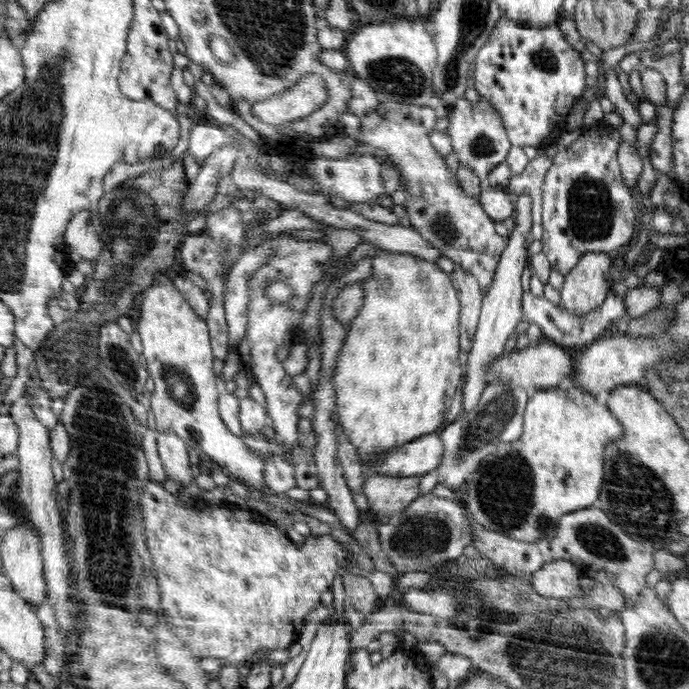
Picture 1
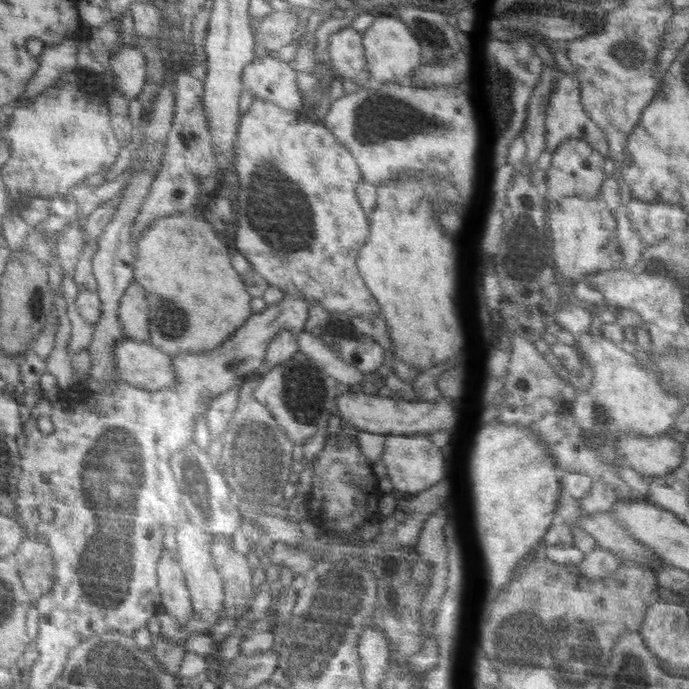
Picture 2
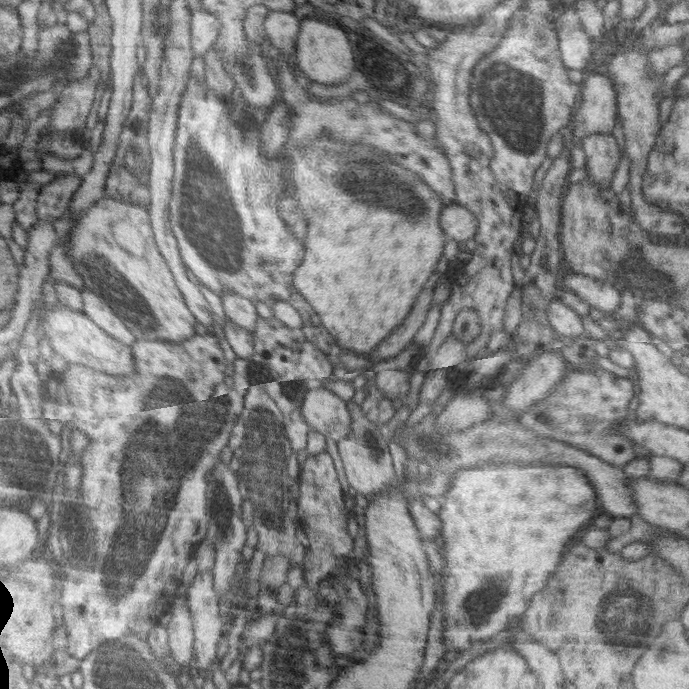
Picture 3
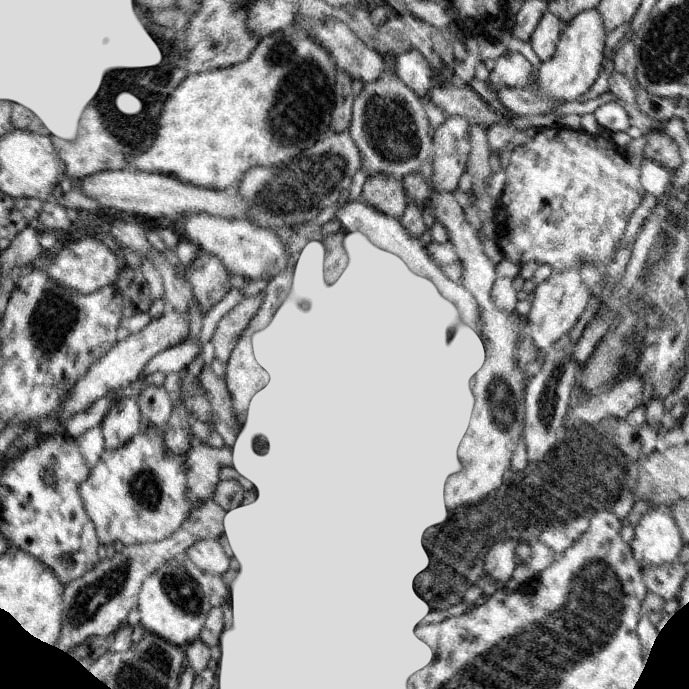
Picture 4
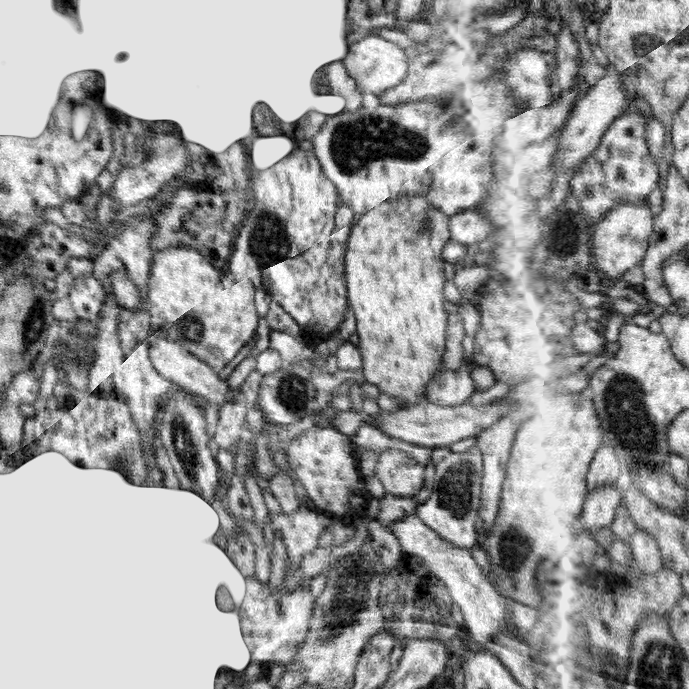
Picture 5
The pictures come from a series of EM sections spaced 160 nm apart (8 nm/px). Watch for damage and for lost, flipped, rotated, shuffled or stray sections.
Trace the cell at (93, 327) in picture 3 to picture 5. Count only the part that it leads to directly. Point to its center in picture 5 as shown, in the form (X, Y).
(171, 361)

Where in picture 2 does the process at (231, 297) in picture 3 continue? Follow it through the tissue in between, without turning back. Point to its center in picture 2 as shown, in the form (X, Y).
(107, 437)

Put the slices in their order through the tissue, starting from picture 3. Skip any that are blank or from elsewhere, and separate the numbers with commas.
3, 2, 5, 4, 1

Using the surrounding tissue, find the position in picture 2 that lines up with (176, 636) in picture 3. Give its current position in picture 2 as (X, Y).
(179, 637)

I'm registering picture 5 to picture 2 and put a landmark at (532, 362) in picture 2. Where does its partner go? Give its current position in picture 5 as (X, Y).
(563, 342)

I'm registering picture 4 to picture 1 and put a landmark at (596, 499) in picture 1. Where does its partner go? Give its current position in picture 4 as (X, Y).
(187, 74)

